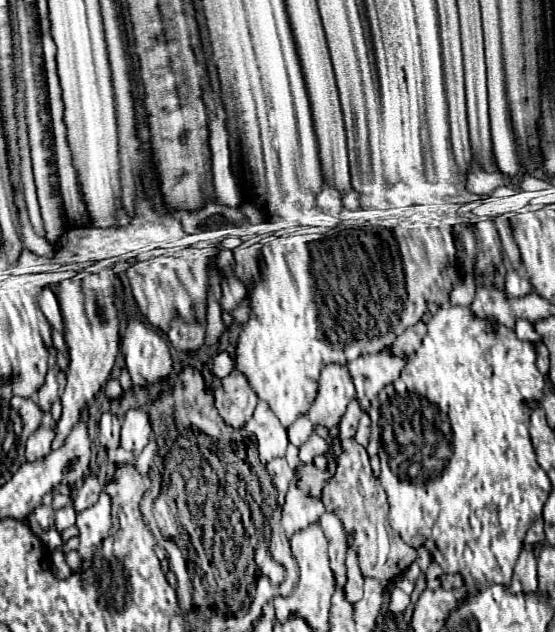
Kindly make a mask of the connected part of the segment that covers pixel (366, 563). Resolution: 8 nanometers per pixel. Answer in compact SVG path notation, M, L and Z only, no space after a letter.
M353 438L343 440L343 454L337 458L337 472L323 490L323 504L327 510L335 512L345 530L355 540L355 550L359 556L359 566L363 576L377 578L383 584L393 582L416 559L416 550L407 546L401 537L389 526L389 504L387 494L379 480L373 476L367 452Z

